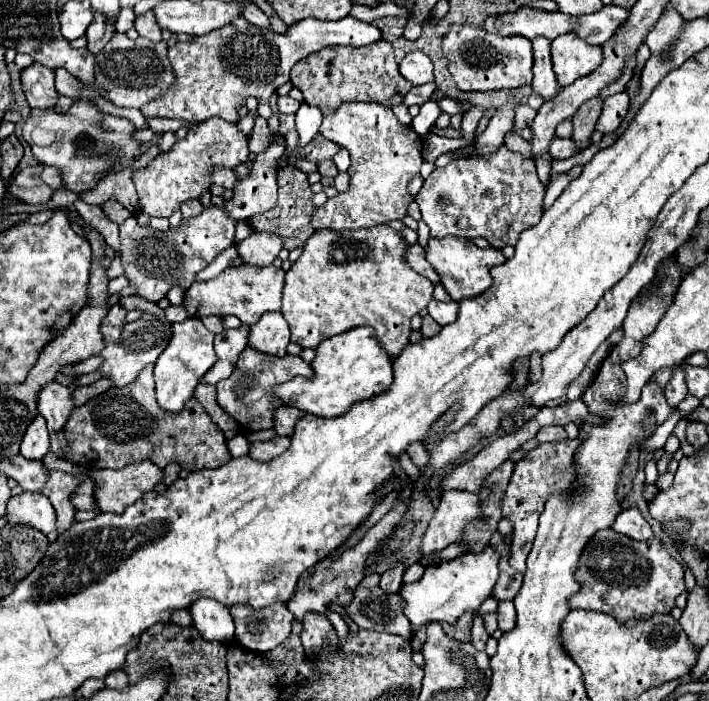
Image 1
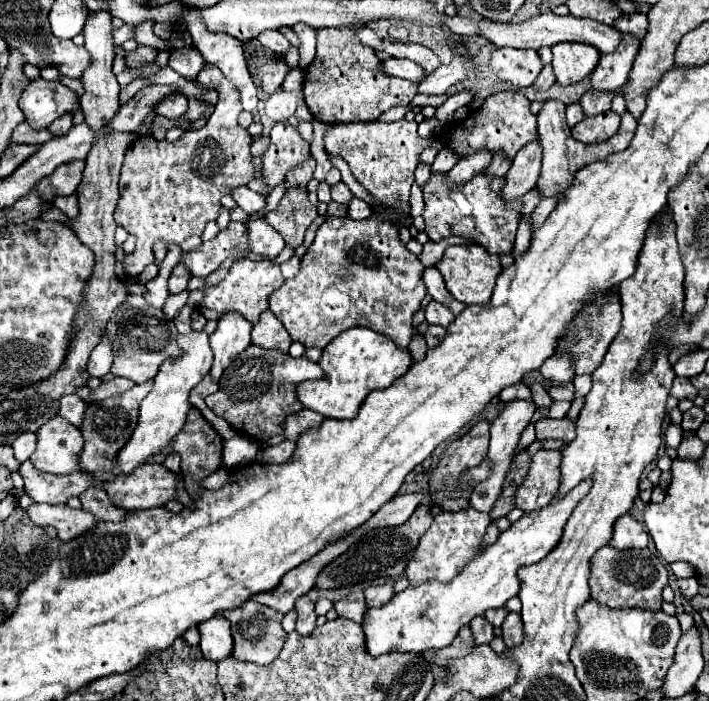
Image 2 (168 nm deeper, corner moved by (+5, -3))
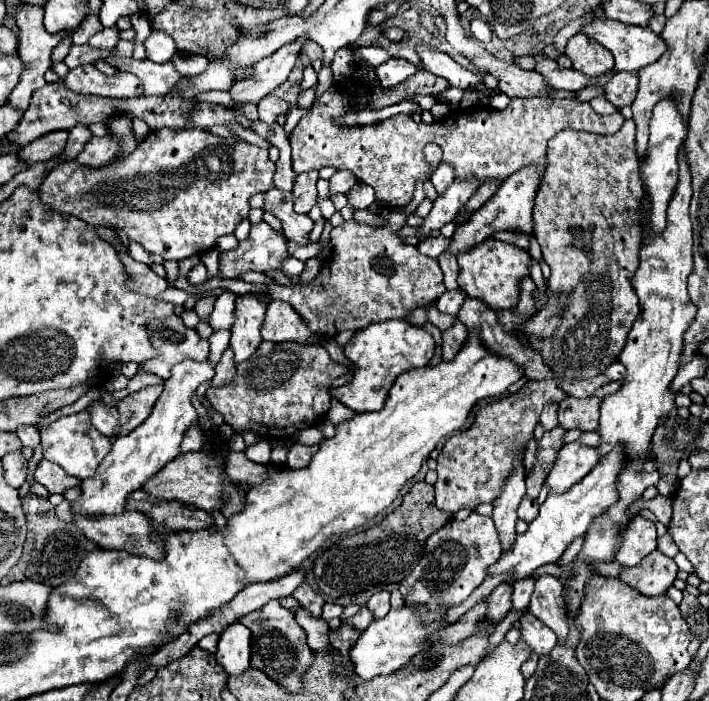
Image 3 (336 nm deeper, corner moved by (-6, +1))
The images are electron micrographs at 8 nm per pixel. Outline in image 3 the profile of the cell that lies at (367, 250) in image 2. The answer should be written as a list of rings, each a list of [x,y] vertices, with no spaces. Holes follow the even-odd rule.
[[[419,182],[411,204],[403,208],[383,208],[383,226],[369,226],[349,220],[333,228],[331,246],[335,246],[335,250],[331,254],[331,260],[323,264],[321,274],[311,282],[281,286],[261,272],[247,272],[241,280],[267,286],[271,300],[291,304],[313,334],[333,336],[343,330],[355,332],[373,322],[385,320],[409,322],[409,314],[415,308],[425,306],[427,302],[435,302],[439,294],[445,292],[443,272],[437,260],[427,258],[417,250],[417,246],[405,244],[399,236],[399,230],[407,224],[409,212],[415,212],[423,200],[423,184]]]

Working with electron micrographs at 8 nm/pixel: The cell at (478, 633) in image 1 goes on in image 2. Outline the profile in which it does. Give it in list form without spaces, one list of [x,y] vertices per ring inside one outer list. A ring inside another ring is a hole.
[[[484,616],[472,618],[470,628],[472,628],[472,634],[474,634],[476,644],[490,644],[490,640],[494,638],[494,632],[492,632],[494,626],[492,626]]]

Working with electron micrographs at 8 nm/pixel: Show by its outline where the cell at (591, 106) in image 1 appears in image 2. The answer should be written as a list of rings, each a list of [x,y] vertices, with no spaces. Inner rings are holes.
[[[588,90],[582,96],[580,104],[582,104],[586,116],[596,116],[596,114],[610,110],[612,96],[614,96],[614,92],[608,92],[608,90]]]

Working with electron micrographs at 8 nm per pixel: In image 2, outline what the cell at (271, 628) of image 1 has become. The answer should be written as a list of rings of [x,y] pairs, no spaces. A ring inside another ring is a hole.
[[[248,600],[244,606],[240,606],[240,610],[226,610],[226,612],[222,612],[222,616],[232,624],[232,636],[234,636],[232,656],[236,660],[254,662],[258,666],[272,666],[272,662],[278,658],[278,654],[286,642],[286,632],[280,624],[284,614]]]

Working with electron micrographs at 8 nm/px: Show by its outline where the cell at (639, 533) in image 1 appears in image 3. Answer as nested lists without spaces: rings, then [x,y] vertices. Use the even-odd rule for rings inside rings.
[[[637,514],[631,518],[629,526],[623,532],[623,544],[619,546],[615,560],[623,566],[637,566],[655,548],[657,548],[655,522]]]

